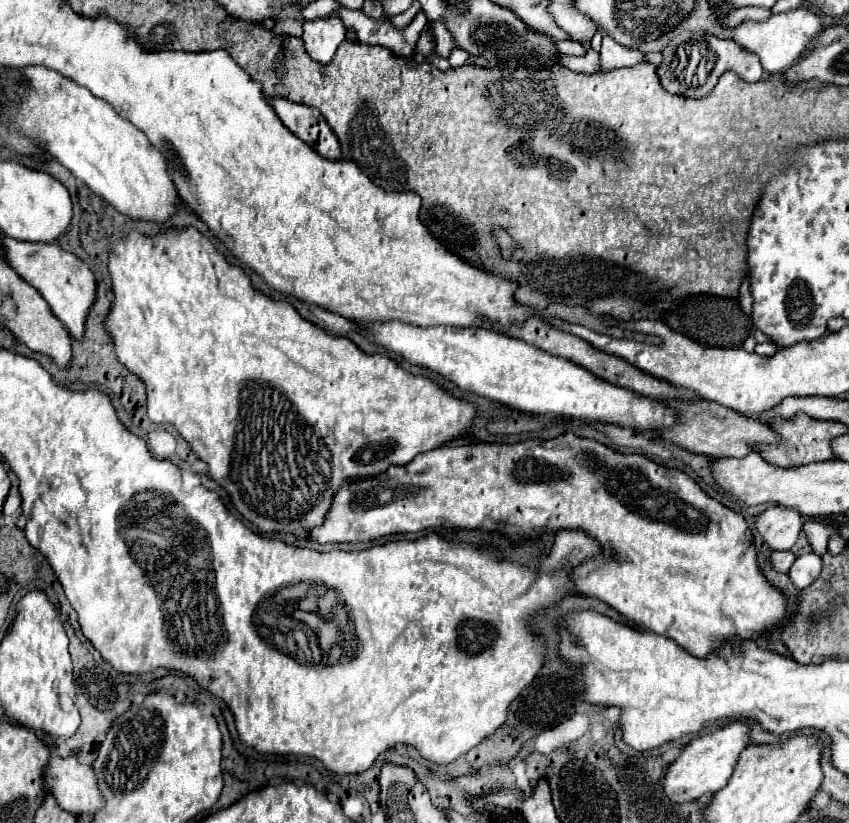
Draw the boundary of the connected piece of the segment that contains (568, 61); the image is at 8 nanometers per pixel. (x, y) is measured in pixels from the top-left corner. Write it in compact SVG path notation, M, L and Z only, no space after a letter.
M588 49L584 55L580 57L574 57L574 55L564 55L560 53L560 59L564 61L564 65L572 71L584 71L584 73L594 73L594 71L600 71L598 69L598 51L594 49Z

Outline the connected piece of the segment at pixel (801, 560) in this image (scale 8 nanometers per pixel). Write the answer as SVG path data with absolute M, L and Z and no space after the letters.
M806 553L796 557L794 565L788 571L788 577L796 589L806 589L814 579L818 579L820 569L822 569L820 557L816 553Z

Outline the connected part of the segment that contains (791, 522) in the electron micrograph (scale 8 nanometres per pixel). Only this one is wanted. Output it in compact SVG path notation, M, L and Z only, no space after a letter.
M768 507L756 517L756 531L774 551L788 551L802 531L802 515L788 507Z

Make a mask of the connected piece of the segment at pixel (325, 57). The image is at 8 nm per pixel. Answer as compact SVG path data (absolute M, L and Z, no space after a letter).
M338 15L318 17L314 21L304 21L302 41L308 55L318 63L332 61L338 45L346 39L346 27Z

